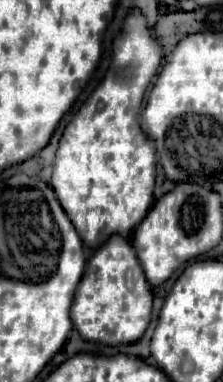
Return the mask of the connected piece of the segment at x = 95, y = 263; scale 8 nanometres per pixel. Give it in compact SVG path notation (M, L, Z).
M114 235L92 255L82 281L74 291L70 317L82 339L94 343L136 343L144 335L152 317L152 291L144 279L140 261L136 259L136 251L126 239Z

